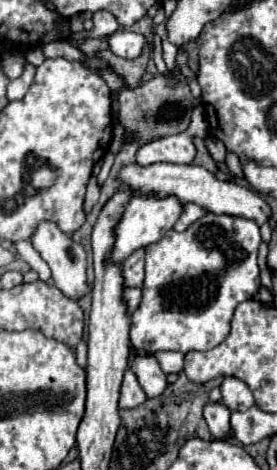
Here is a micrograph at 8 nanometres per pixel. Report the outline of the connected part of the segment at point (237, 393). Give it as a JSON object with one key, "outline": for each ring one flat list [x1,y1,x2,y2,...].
{"outline":[[227,376,227,378,223,380,221,392,223,392,223,400,221,400,221,402,223,402,229,410,245,412,245,410,249,410,249,408,255,404,253,392,251,392,249,386,247,386,243,380,239,380,239,378]]}

